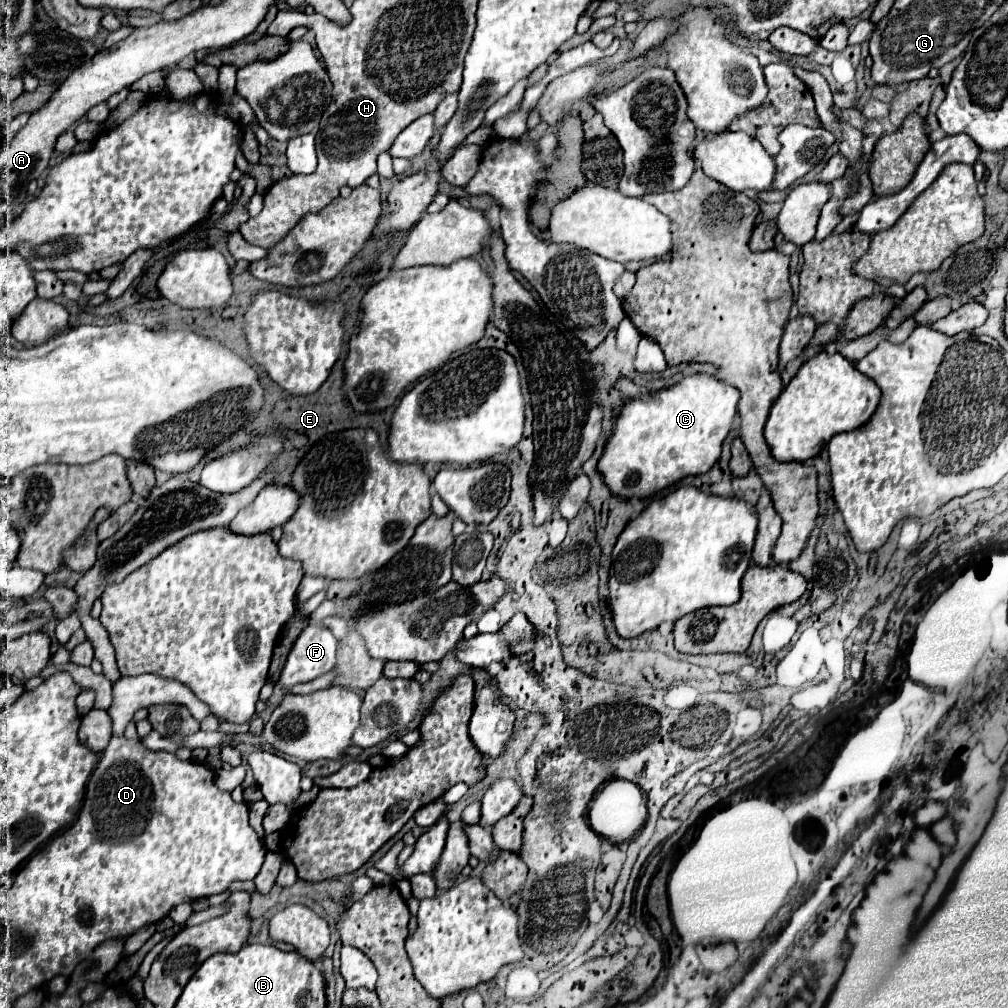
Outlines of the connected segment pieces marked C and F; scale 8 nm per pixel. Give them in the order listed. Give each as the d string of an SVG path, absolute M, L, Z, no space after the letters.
M708 374L686 376L678 384L662 390L648 390L636 386L630 378L618 378L614 384L622 394L622 408L618 410L618 420L614 422L612 434L604 448L604 454L598 462L598 472L602 474L604 484L614 492L614 496L632 500L632 498L648 498L686 476L704 474L712 468L712 464L720 458L722 442L730 432L732 420L738 414L736 404L740 392Z
M308 624L296 638L278 684L282 690L298 682L314 680L336 664L336 638L328 628Z

